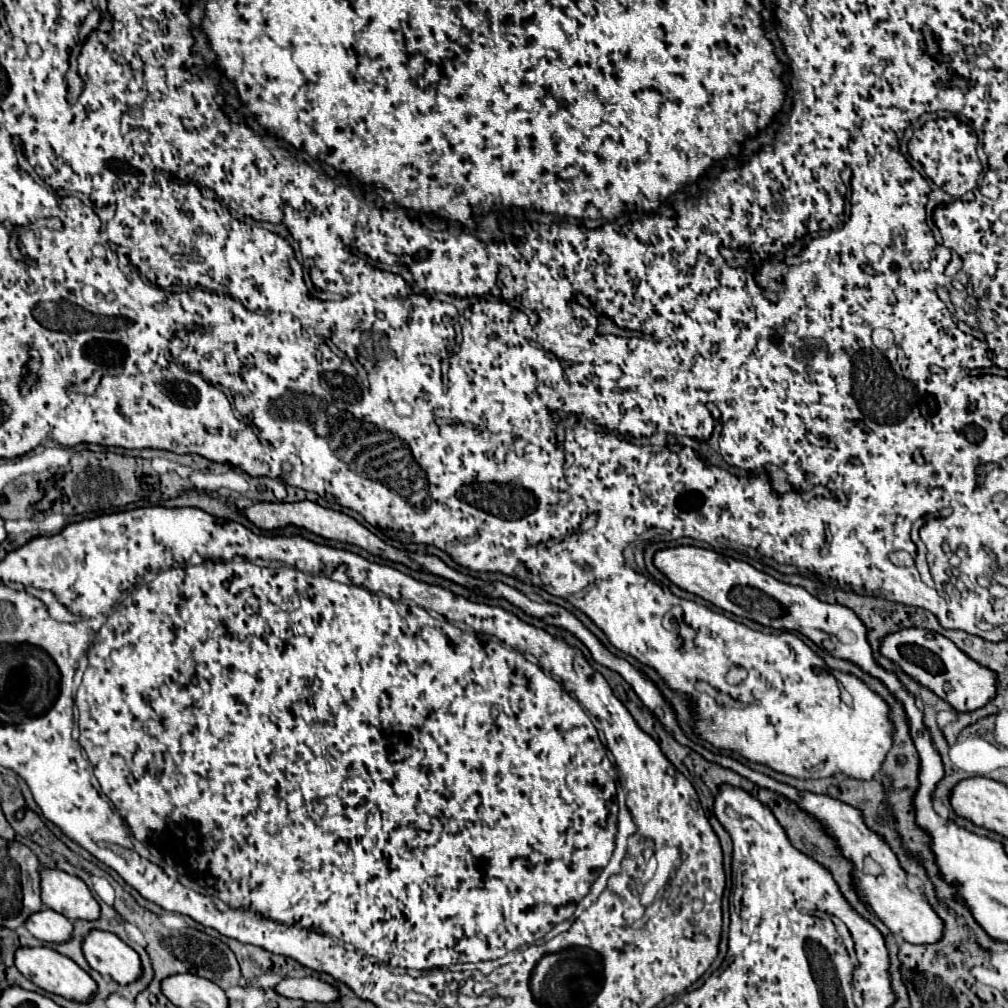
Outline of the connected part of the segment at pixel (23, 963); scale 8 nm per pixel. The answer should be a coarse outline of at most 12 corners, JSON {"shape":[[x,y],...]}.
{"shape":[[48,947],[18,949],[16,967],[52,995],[90,1003],[96,981]]}

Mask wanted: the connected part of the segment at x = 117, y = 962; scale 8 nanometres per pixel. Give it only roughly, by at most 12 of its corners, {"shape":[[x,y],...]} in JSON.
{"shape":[[90,931],[84,957],[100,975],[130,985],[138,953],[106,931]]}

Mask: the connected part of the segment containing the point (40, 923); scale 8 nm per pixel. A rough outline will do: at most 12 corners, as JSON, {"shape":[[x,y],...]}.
{"shape":[[48,911],[28,919],[26,929],[44,943],[66,943],[74,925]]}

